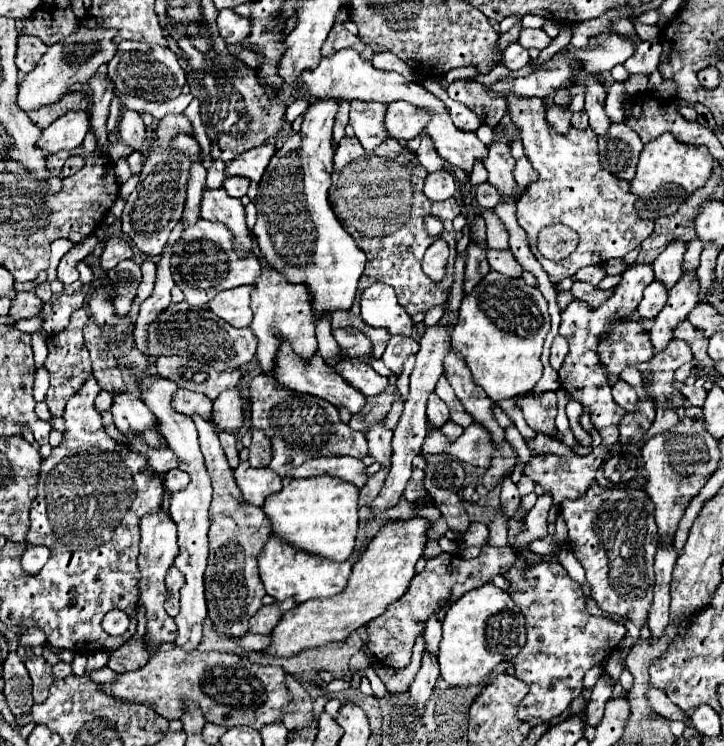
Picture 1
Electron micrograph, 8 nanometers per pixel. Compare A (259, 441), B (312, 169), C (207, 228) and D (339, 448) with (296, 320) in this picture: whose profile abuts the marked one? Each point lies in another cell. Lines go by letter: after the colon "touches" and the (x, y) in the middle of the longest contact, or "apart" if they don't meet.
A: apart
B: touches (291, 283)
C: touches (261, 270)
D: touches (271, 381)

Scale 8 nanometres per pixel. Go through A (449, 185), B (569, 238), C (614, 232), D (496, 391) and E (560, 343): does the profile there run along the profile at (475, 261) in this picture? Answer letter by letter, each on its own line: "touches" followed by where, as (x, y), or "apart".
A: apart
B: apart
C: apart
D: touches (478, 283)
E: apart

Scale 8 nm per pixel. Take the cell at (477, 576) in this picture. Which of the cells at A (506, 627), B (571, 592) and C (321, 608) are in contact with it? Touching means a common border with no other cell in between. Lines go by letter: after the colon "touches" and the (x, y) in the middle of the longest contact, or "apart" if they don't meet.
A: touches (469, 591)
B: touches (516, 563)
C: touches (394, 601)

